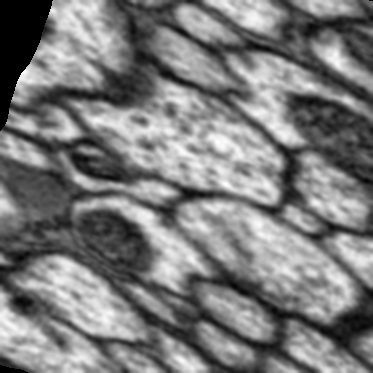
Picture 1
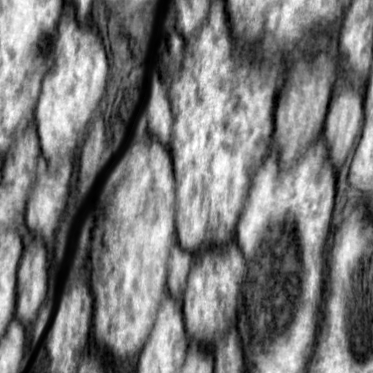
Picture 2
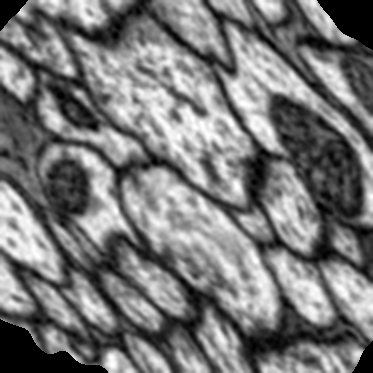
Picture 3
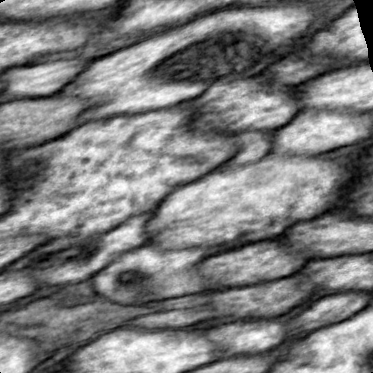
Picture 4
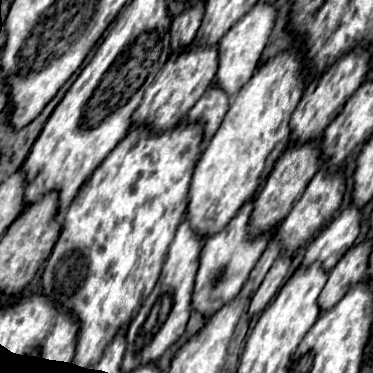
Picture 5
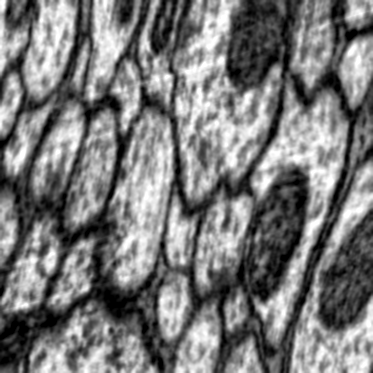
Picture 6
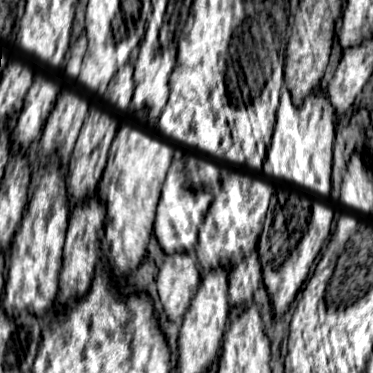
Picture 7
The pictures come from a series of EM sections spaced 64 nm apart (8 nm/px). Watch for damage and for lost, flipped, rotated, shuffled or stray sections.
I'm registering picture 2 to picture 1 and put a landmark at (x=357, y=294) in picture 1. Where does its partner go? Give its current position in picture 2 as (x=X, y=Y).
(x=131, y=356)

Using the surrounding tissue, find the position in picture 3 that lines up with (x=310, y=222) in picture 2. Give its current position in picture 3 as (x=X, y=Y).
(x=300, y=93)

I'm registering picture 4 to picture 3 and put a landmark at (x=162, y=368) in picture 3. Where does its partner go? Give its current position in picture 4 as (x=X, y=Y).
(x=348, y=298)

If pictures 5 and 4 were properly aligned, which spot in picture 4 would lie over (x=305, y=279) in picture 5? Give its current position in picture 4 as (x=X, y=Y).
(x=188, y=348)

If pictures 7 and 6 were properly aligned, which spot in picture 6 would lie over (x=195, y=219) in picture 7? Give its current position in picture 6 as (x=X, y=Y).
(x=189, y=233)

